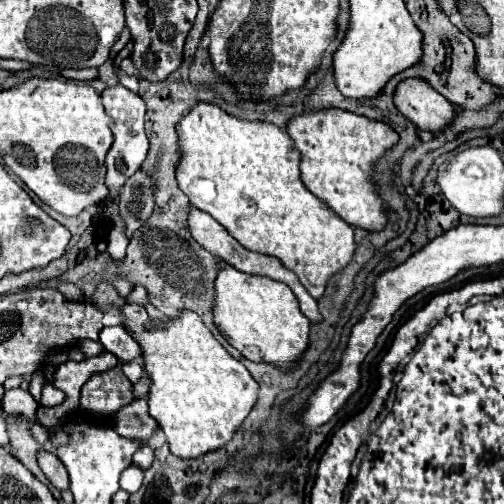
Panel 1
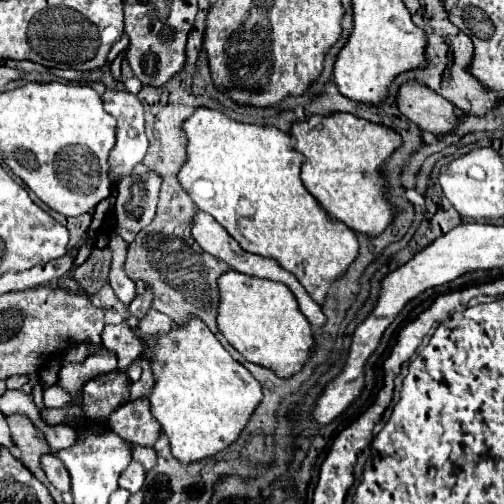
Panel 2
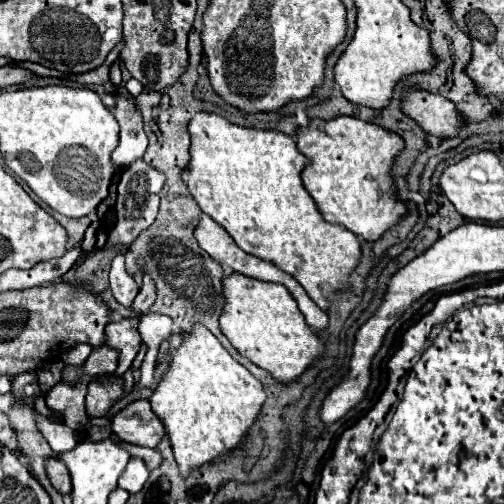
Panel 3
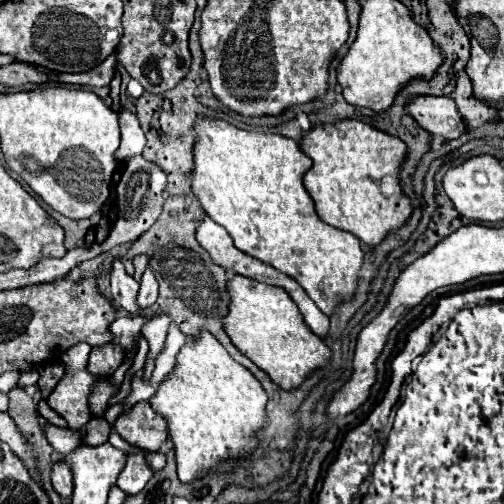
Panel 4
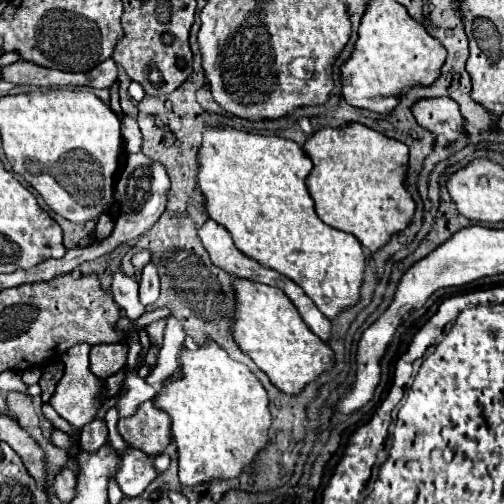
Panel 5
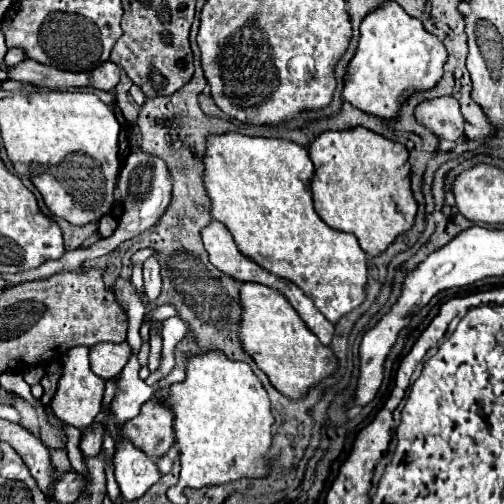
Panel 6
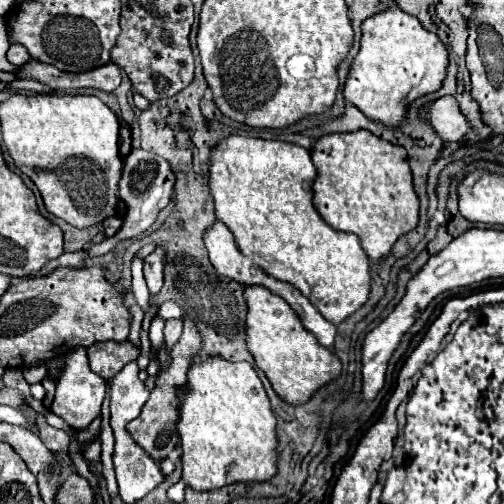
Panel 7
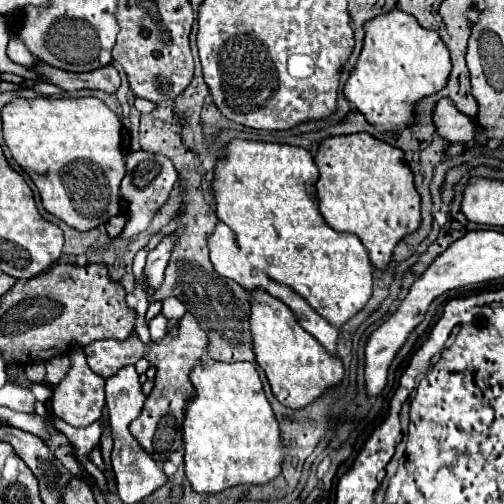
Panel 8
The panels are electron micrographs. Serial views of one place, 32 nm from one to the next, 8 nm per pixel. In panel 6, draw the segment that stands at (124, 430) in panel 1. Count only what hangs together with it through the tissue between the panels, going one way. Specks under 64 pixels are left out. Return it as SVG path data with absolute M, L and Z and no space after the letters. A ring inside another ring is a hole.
M192 330L186 332L186 336L182 338L182 342L176 346L176 366L172 368L172 372L168 376L164 376L162 380L158 380L158 390L154 396L151 397L140 410L140 414L132 420L128 420L122 430L126 434L126 438L132 440L132 444L136 444L140 450L144 450L152 460L158 460L162 458L170 448L172 444L176 442L176 436L172 432L172 410L164 404L164 400L168 398L168 392L170 392L170 386L176 384L176 382L182 382L184 376L186 376L186 360L184 356L190 352L190 342L196 342L196 338L192 336Z

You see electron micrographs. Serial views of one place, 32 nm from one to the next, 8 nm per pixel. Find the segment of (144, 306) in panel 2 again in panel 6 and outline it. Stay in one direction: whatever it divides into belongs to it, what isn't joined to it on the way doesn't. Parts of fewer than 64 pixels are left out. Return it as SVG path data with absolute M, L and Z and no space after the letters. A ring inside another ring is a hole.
M156 254L150 256L143 264L143 278L145 288L145 300L154 300L158 294L160 294L160 264L158 264L158 258Z

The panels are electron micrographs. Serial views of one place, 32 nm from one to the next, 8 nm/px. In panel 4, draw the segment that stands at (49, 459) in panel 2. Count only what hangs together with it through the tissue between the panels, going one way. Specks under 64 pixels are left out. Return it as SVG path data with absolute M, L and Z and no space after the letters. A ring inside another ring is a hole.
M64 462L54 464L54 468L52 468L52 486L60 494L62 500L70 500L70 496L72 496L72 472L70 472L68 464L64 464Z

